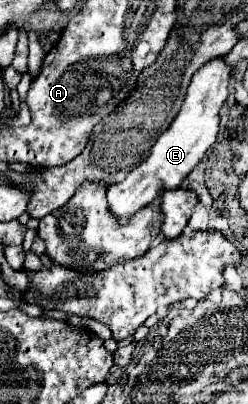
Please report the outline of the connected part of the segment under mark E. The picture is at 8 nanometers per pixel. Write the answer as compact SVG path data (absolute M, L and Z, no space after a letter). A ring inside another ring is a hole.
M214 57L206 61L194 73L178 117L170 123L170 129L166 129L162 137L158 137L158 141L150 149L150 155L138 167L134 167L124 181L110 185L106 193L108 205L122 223L126 223L138 209L152 203L160 191L180 187L182 179L200 163L204 153L214 145L220 123L220 107L228 99L230 71L232 67L224 61L224 57Z

